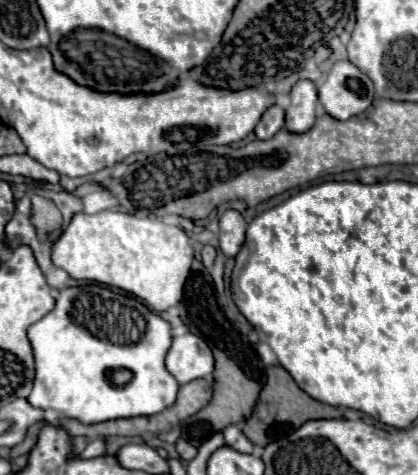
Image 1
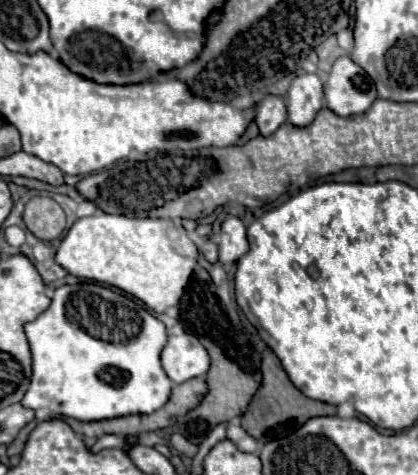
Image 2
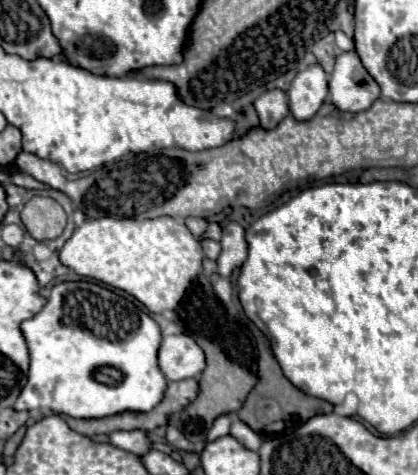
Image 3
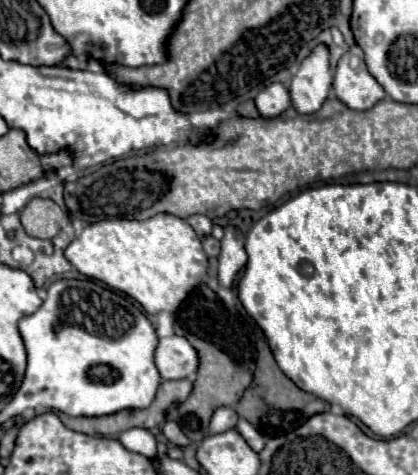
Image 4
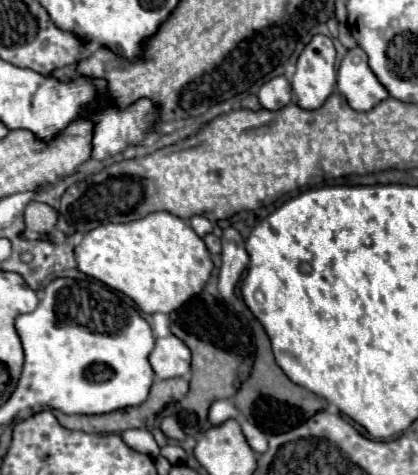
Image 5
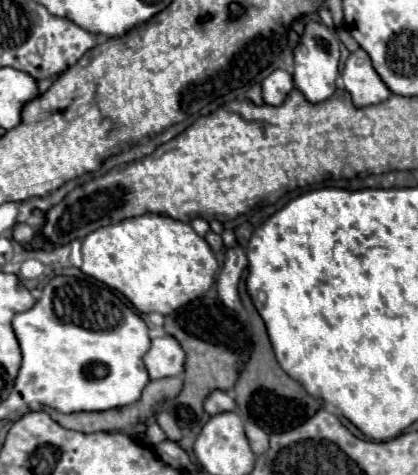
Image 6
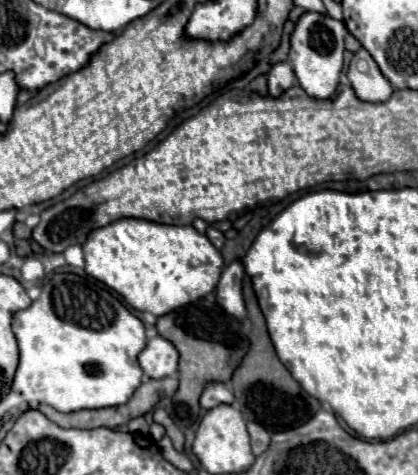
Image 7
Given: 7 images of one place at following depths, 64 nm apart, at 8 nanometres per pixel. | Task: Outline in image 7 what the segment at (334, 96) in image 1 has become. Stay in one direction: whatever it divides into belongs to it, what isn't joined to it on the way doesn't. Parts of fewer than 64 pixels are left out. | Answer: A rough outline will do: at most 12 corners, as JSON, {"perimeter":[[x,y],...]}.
{"perimeter":[[364,48],[348,78],[356,96],[386,102],[394,92]]}

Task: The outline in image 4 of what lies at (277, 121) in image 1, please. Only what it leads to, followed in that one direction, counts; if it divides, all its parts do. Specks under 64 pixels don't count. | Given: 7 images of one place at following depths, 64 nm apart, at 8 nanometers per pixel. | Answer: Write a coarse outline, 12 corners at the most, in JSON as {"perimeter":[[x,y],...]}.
{"perimeter":[[272,82],[254,102],[268,118],[292,106],[286,84]]}

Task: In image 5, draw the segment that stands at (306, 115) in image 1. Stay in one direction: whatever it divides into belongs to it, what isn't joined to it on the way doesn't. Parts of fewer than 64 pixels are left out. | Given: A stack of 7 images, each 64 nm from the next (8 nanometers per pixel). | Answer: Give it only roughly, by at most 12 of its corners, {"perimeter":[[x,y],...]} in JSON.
{"perimeter":[[314,34],[292,76],[300,108],[320,108],[336,86],[336,48]]}

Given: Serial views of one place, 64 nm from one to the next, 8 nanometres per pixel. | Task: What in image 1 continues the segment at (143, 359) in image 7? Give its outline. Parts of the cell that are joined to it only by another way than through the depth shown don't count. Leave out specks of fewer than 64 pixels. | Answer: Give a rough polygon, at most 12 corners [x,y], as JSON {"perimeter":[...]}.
{"perimeter":[[196,334],[174,336],[166,370],[186,384],[210,376],[214,358]]}

